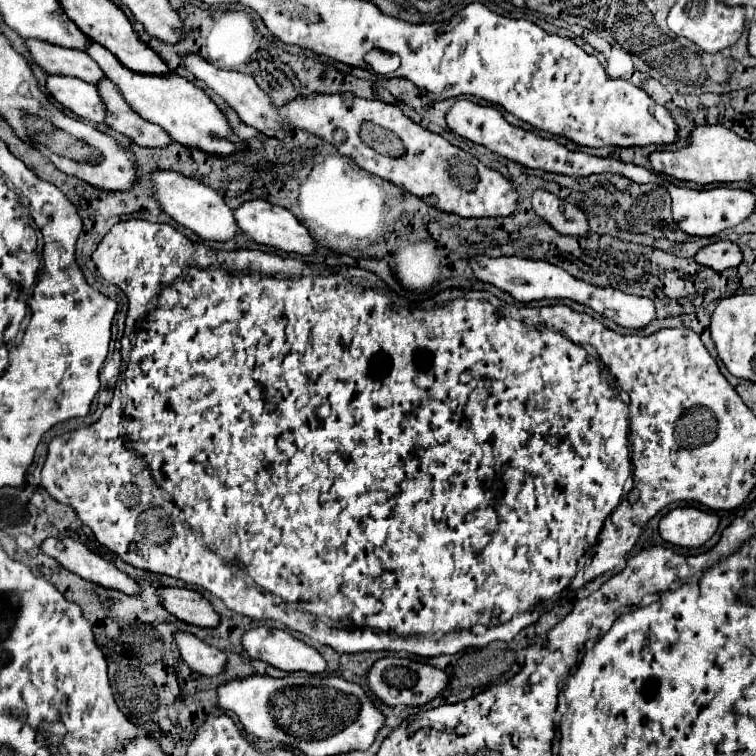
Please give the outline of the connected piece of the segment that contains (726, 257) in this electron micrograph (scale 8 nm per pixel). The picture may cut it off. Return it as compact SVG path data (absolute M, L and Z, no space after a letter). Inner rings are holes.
M727 240L715 242L715 244L709 244L709 246L701 248L695 254L695 262L721 272L725 268L739 266L739 262L741 262L741 250L739 250L737 244L727 242Z

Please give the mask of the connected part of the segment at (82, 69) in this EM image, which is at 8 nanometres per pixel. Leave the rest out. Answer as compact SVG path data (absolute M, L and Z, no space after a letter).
M25 40L27 50L31 52L37 66L47 70L47 74L61 74L61 76L75 76L85 82L97 82L103 78L99 66L89 60L85 52L77 52L75 48L61 48L41 40Z

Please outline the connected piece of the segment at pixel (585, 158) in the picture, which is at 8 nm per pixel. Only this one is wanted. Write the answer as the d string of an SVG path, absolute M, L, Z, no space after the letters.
M457 100L449 108L445 120L447 120L447 126L453 132L457 132L459 136L463 136L463 138L467 138L471 142L483 144L491 152L495 152L499 156L505 156L505 158L509 158L513 162L519 162L519 164L523 164L527 168L539 168L539 170L545 170L545 172L557 172L557 174L567 174L567 176L589 176L589 174L611 172L611 174L627 176L629 180L635 180L639 184L657 180L657 174L647 170L647 168L641 168L641 166L635 166L635 164L625 164L625 162L613 160L613 158L591 156L591 154L585 154L585 152L571 152L571 150L567 150L563 144L559 144L555 140L547 140L547 138L535 136L531 132L525 132L521 128L515 128L493 106L479 106L479 104L471 102L471 100Z

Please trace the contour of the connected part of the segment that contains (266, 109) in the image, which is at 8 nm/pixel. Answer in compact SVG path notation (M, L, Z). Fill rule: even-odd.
M189 52L183 56L183 66L189 74L195 76L195 80L203 82L209 90L213 90L215 94L219 94L241 118L241 122L245 122L247 126L253 126L255 130L267 134L267 136L277 136L277 138L283 138L283 120L281 116L277 114L277 110L271 106L271 100L269 96L257 86L257 82L253 80L253 76L247 76L247 74L241 74L241 72L233 72L233 70L221 70L213 64L209 64L205 58L201 58L199 54L195 52Z

